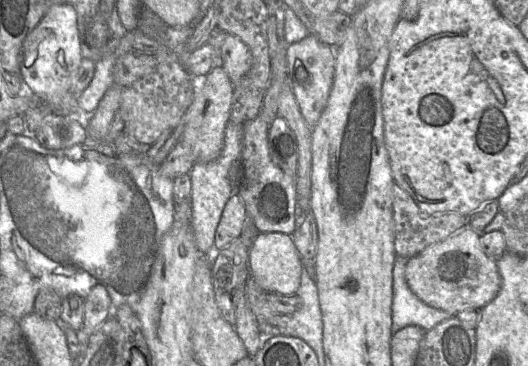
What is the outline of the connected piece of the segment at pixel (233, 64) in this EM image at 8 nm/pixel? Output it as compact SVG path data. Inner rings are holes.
M226 33L220 47L220 60L231 82L238 82L250 69L252 55L249 48L236 36Z

